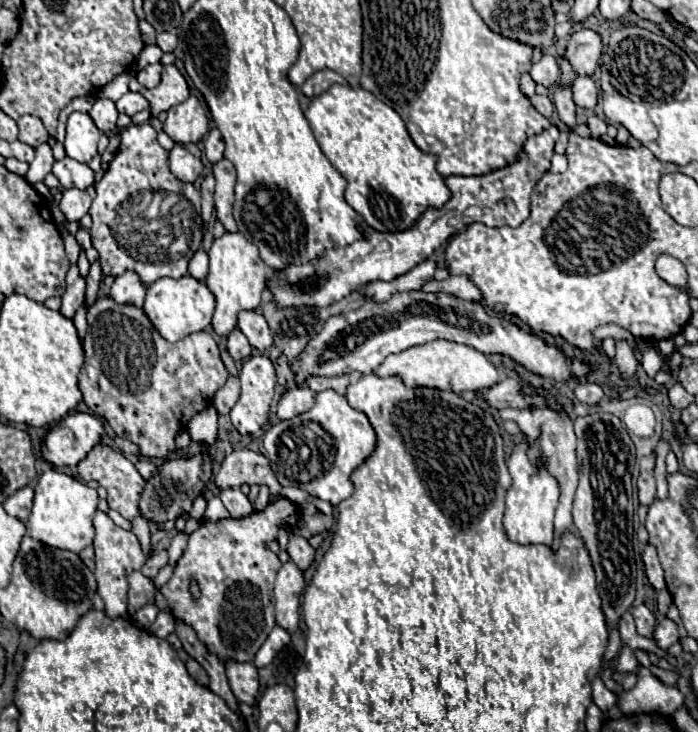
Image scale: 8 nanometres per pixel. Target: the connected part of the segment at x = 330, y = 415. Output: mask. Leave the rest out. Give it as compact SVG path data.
M333 390L319 392L315 396L315 406L307 414L301 414L301 420L315 422L323 430L315 432L311 426L307 430L305 424L303 426L291 424L291 420L273 424L271 426L273 436L267 440L267 444L263 440L267 454L275 454L275 456L267 456L271 460L271 468L281 486L301 488L313 498L327 500L333 506L337 506L339 502L343 502L353 494L353 484L349 482L349 474L373 452L375 432L367 416L351 408L347 398Z

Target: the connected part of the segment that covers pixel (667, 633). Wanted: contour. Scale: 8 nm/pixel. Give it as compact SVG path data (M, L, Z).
M665 616L665 618L657 624L657 628L655 628L655 642L657 642L659 648L667 650L667 648L671 648L677 640L679 640L677 624Z

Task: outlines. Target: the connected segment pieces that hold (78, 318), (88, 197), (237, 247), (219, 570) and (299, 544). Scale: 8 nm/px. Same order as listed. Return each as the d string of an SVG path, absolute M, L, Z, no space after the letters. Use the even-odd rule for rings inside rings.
M81 304L81 306L79 306L79 310L77 310L77 312L75 312L75 316L73 316L75 328L77 328L77 332L79 332L79 336L81 336L81 338L83 338L85 330L87 330L87 320L85 320L85 310L87 310L87 306L85 306L85 304Z
M95 185L90 186L87 190L79 190L79 188L63 190L63 198L59 202L59 208L69 222L81 220L89 212L91 202L93 202L95 196Z
M225 232L221 238L213 240L209 250L209 274L205 278L207 288L215 296L215 314L213 314L213 328L217 334L227 336L237 326L237 312L239 310L255 310L261 302L261 294L267 282L267 264L261 260L257 246L245 240L241 232Z
M279 498L265 510L239 520L201 522L201 526L189 536L189 544L179 558L171 580L161 588L173 616L193 626L199 640L221 662L253 662L255 652L273 630L273 582L281 568L281 560L269 550L269 544L277 538L279 526L297 524L297 520L297 504ZM191 578L199 582L199 600L189 596Z
M289 536L289 544L287 544L287 554L291 556L291 560L301 568L307 570L309 564L315 558L315 548L301 536Z

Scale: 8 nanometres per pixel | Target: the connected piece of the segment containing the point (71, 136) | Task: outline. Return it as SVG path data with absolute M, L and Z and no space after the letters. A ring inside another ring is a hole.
M73 112L67 120L67 138L65 138L67 156L87 164L97 154L99 136L101 132L89 114Z

